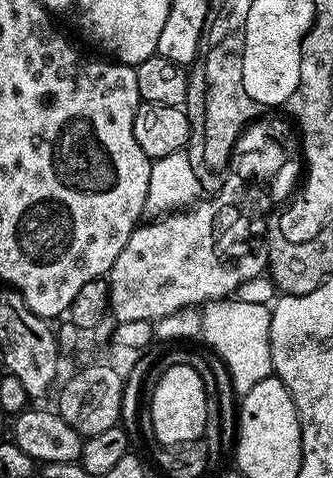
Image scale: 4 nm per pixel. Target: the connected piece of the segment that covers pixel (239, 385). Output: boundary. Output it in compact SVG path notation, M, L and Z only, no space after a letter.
M237 299L209 302L201 310L201 338L223 359L235 394L247 393L260 381L271 376L270 327L271 308L268 305L246 303Z

